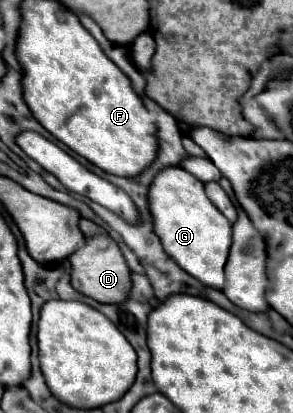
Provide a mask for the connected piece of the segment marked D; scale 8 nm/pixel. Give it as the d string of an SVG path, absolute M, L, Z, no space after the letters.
M81 219L79 227L85 235L85 245L69 257L73 267L71 285L99 303L123 303L131 291L131 269L127 267L119 245L105 233L105 229L101 229L89 219Z

